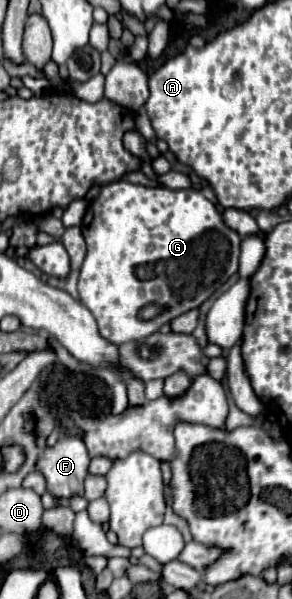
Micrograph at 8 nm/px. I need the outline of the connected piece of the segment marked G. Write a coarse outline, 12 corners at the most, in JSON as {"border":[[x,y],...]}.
{"border":[[198,189],[90,201],[80,301],[118,345],[200,307],[242,237]]}

